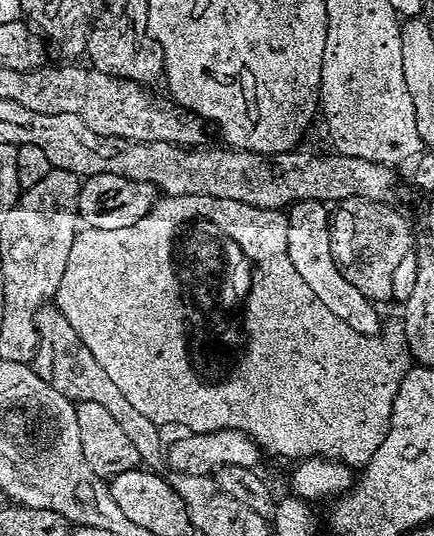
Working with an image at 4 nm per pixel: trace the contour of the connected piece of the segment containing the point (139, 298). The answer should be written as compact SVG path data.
M180 195L179 197L159 196L154 202L152 211L144 215L144 219L139 219L132 227L124 227L120 231L100 231L99 229L83 228L75 233L72 251L68 251L68 267L64 267L64 279L60 283L56 294L56 305L67 317L68 321L76 329L77 335L84 341L88 350L96 357L96 362L104 367L109 378L120 387L121 394L132 403L136 410L146 415L159 427L166 425L183 425L183 430L192 433L211 433L212 431L224 431L225 429L235 429L241 433L247 433L258 442L259 450L275 453L278 457L294 457L293 459L305 459L308 457L326 457L329 461L343 461L345 465L351 467L365 467L372 455L384 443L386 433L392 424L394 416L394 400L396 391L400 391L400 383L404 379L406 372L412 368L412 358L410 348L406 346L406 336L402 334L401 328L394 327L390 334L371 335L352 331L348 323L343 323L341 319L336 319L320 299L316 299L315 293L308 288L308 283L300 279L300 283L290 285L292 289L280 289L280 285L260 285L254 291L254 297L250 299L250 353L246 353L246 361L242 361L241 368L234 373L233 381L226 382L225 385L218 385L217 388L210 389L210 385L198 385L194 381L194 373L190 373L190 365L186 365L186 349L182 349L182 305L178 305L178 285L174 285L175 269L170 269L170 237L174 237L174 225L178 221L186 221L186 217L194 217L201 214L213 218L226 230L226 233L233 234L246 249L254 247L258 239L264 245L270 241L280 241L288 243L288 223L287 214L281 209L261 209L252 207L248 203L236 203L236 199L216 199L212 195Z

